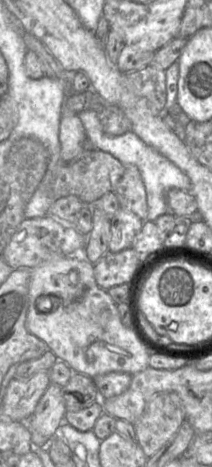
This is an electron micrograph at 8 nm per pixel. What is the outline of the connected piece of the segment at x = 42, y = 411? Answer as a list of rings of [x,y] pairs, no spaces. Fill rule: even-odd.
[[[51,383],[27,422],[34,447],[46,448],[51,439],[58,435],[66,412],[62,387]]]

